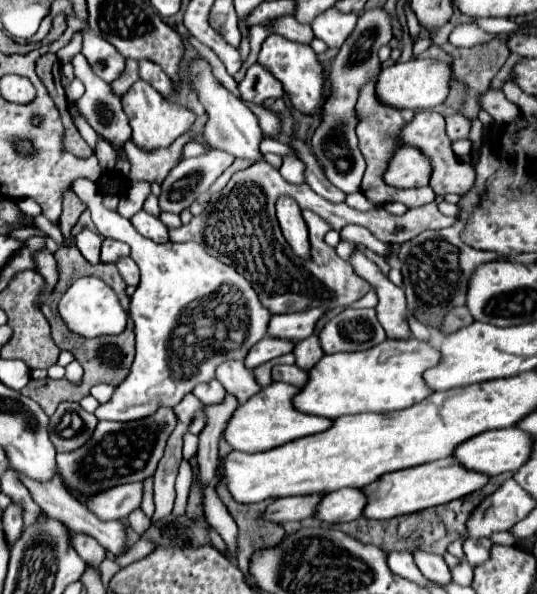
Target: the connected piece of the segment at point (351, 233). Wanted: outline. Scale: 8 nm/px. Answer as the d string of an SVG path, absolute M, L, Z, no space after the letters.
M347 226L347 228L341 230L341 236L343 236L345 240L349 240L349 242L363 244L365 248L369 248L371 252L375 252L375 254L381 256L381 258L385 258L385 254L389 252L389 246L387 246L385 242L377 240L377 238L369 232L369 228L365 228L365 226Z

